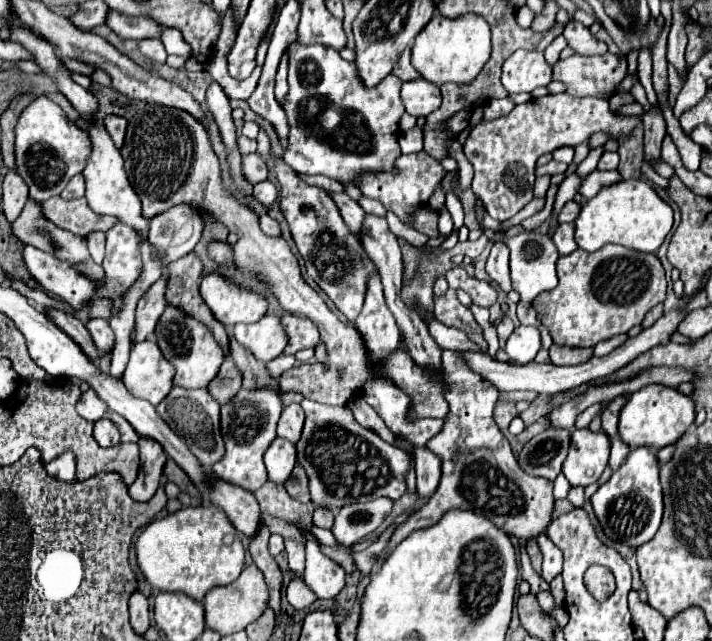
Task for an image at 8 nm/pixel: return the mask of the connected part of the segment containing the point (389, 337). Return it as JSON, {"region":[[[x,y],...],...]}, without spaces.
{"region":[[[378,270],[368,276],[366,302],[360,316],[356,318],[356,328],[366,336],[368,346],[374,350],[374,354],[386,354],[386,350],[396,350],[400,344],[400,332],[396,328],[392,312],[386,306]]]}

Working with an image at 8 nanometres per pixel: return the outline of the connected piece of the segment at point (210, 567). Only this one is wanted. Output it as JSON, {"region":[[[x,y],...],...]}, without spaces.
{"region":[[[212,504],[180,508],[178,512],[168,514],[162,520],[150,522],[140,532],[134,550],[136,550],[138,568],[140,568],[142,576],[144,576],[144,580],[152,588],[158,588],[160,592],[182,592],[182,594],[194,598],[196,602],[202,602],[202,598],[206,596],[208,590],[234,582],[240,576],[242,568],[244,568],[242,540],[238,538],[238,534],[234,530],[234,526],[230,524],[230,520],[226,516],[222,516],[220,510],[214,508]]]}

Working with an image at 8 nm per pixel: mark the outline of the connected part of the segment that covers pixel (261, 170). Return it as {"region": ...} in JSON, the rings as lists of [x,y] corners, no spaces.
{"region":[[[260,154],[242,156],[242,168],[244,168],[246,178],[250,178],[250,182],[254,184],[268,180],[268,166]]]}

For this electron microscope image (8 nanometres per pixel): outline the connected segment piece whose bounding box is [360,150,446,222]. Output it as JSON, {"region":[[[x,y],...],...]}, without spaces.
{"region":[[[424,150],[400,156],[396,162],[396,170],[398,170],[396,174],[368,174],[366,178],[360,178],[360,184],[362,194],[368,194],[370,198],[384,202],[388,210],[392,210],[402,222],[406,222],[406,214],[410,214],[414,206],[426,204],[426,200],[434,192],[434,186],[438,186],[438,178],[446,176],[446,170],[440,166],[438,160],[430,158],[430,154],[426,154]]]}

